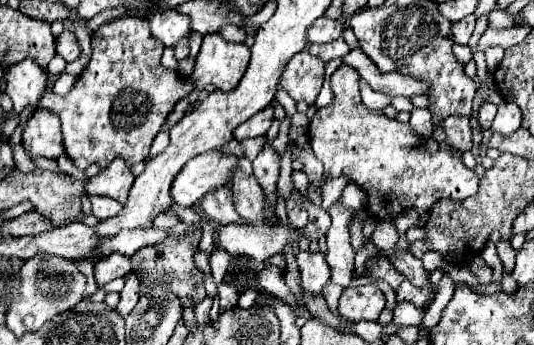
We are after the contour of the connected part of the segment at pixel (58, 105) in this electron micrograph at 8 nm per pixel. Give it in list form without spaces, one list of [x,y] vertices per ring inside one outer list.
[[[116,18],[94,32],[92,58],[70,94],[44,94],[38,108],[52,110],[60,116],[66,154],[74,166],[82,170],[90,164],[106,168],[114,158],[122,158],[126,166],[132,166],[148,156],[152,140],[160,132],[166,116],[196,86],[176,70],[164,68],[160,64],[162,52],[164,46],[152,38],[146,18]]]

